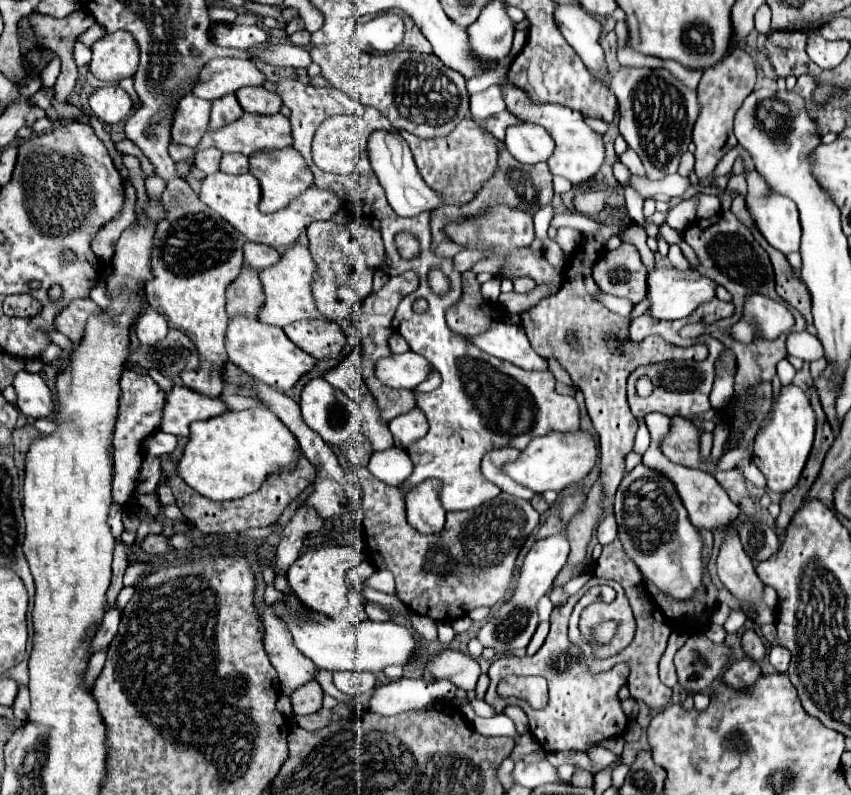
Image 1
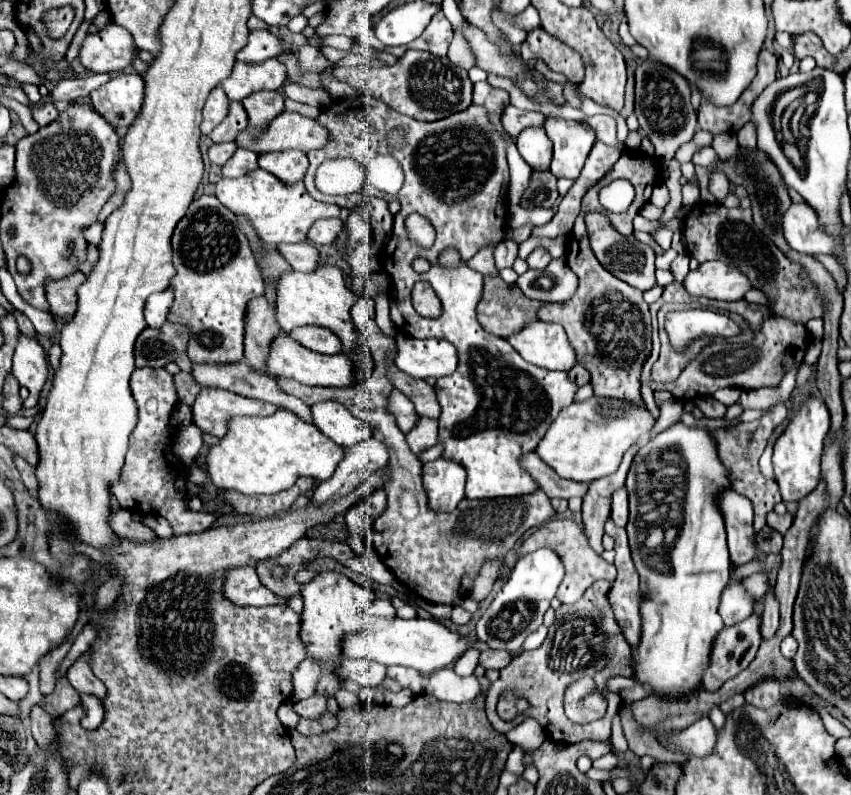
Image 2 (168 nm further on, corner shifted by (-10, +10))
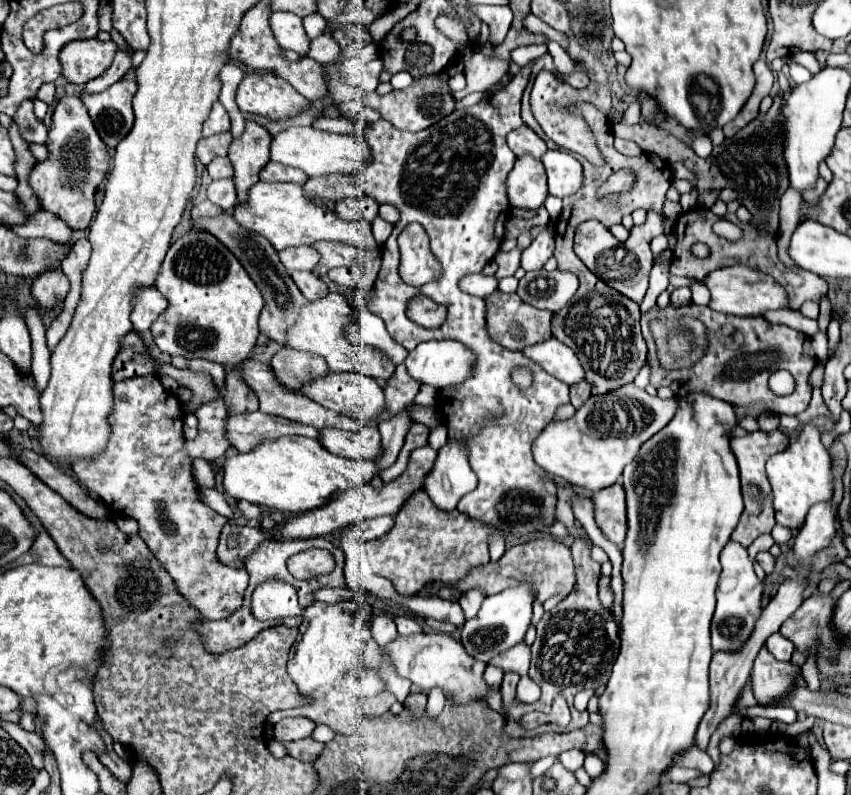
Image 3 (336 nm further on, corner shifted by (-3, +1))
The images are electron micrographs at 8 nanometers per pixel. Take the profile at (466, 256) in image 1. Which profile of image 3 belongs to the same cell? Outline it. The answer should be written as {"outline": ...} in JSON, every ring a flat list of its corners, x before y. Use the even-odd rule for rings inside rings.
{"outline":[[473,273,465,275,459,283,461,291,475,295,475,297,487,297,497,289,497,279,495,275,483,275,483,273]]}

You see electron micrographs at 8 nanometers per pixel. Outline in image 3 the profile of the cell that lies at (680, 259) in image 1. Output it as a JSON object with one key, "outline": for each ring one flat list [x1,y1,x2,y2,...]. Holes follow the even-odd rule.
{"outline":[[691,279,689,285,692,291,692,302,696,305,707,306,711,299,709,290,702,282]]}

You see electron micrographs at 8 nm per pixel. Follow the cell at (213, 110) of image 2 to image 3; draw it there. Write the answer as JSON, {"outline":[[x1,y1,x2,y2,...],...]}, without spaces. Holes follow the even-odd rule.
{"outline":[[215,101,209,117,203,123,203,137,211,137,211,135,217,135,221,131,229,131,229,127,231,127,231,121,229,121,225,107,219,101]]}

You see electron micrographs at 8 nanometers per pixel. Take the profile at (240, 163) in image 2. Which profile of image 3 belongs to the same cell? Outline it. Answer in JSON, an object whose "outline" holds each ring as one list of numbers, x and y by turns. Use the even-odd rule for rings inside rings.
{"outline":[[233,179,211,181,211,185,207,187,207,197,209,197,209,201,213,201,219,207,223,207,225,211,231,211,233,205,237,203,235,181]]}

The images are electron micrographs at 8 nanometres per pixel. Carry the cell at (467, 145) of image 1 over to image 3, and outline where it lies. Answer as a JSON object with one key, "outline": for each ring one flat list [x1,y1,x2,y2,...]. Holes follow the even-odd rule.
{"outline":[[525,65,519,75,513,77,513,81,505,87,505,91,487,95,479,105,473,105,463,111,453,111,433,127,419,131,419,133,405,133,393,127,389,121,379,119,367,123,367,129,359,133,361,139,365,139,371,147,371,163,365,165,363,171,349,173,349,175,333,175,333,177,309,177,307,183,303,185,303,195,309,201,321,201,325,205,329,203,339,203,341,199,347,197,359,197,359,195,369,195,377,203,389,203,399,209,401,217,393,227,391,237,383,245,383,263,381,271,377,275,377,281,371,291,371,301,367,303,369,311,375,313,377,317,383,319,389,335,401,343,407,351,415,349,421,341,429,339,453,339,463,343,471,353,475,355,475,371,473,375,453,387,445,387,439,391,439,411,443,413,443,421,449,431,449,439,463,441,463,445,469,451,469,465,479,477,477,489,467,493,457,509,461,513,467,513,473,519,479,519,483,523,491,523,493,527,501,527,507,533,513,533,515,537,531,535,537,531,549,531,549,525,555,521,553,507,557,501,557,487,555,483,545,475,545,471,533,461,531,455,531,443,535,437,541,433,541,429,555,417,555,411,561,405,569,403,569,385,563,381,551,377,545,373,537,363,521,355,519,351,509,351,497,343,493,343,485,331,485,301,481,297,473,297,463,293,457,283,463,275,467,273,477,273,481,271,499,251,499,245,503,241,505,233,505,221,507,221,507,211,509,211,509,199,505,197,505,179,509,171,513,169,515,163,515,153,507,147,505,135,517,127,523,125,519,107,521,107,521,95,523,89,527,87,531,65],[409,223,421,223,431,239,431,253,435,259,441,263,441,277,423,285,423,287,409,287,405,281,399,277,397,267,399,267,399,247,397,247,397,237,399,233,409,225],[419,293,427,295,435,303,447,305,447,321,443,323,441,329,423,329,417,327,413,321,407,319,405,315,405,303],[515,367,527,367,533,373,533,383,527,389,519,389,513,383,513,369],[503,501,503,517,499,513,499,503]]}

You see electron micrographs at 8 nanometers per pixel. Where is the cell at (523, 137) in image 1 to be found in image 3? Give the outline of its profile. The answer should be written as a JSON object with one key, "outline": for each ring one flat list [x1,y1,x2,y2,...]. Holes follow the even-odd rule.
{"outline":[[521,155,507,177,507,197,511,207,537,209,547,197,547,177,543,163,531,155]]}

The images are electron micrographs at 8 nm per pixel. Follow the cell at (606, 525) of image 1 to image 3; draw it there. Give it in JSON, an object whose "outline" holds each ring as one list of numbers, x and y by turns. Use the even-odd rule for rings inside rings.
{"outline":[[621,481,595,493,593,507,595,507,597,525,601,527,603,535,621,547,623,539,625,539,625,531,627,531,625,491,623,491]]}

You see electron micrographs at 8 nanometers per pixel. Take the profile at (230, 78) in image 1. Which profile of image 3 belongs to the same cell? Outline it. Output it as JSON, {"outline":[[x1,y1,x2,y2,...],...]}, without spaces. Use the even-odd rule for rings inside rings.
{"outline":[[253,71,237,87,237,105,241,111,259,113,271,119,287,119,307,107,307,99,297,95,285,79,273,73]]}

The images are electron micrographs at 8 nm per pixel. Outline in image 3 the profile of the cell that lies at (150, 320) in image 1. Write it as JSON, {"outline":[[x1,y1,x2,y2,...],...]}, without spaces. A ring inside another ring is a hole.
{"outline":[[151,287,151,289,137,291,137,299,133,301,133,313,131,313,135,331,139,333,149,331,149,327,155,323,161,311,165,311,165,307,167,307,167,301,161,297,157,289]]}

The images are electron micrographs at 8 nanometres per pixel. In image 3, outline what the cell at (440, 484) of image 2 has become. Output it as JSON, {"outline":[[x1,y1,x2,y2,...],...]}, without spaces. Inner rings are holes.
{"outline":[[447,441,447,445,439,449,435,465,425,477,423,489,437,509,453,511,459,499,473,491,475,485,477,475,467,463,467,449,461,443]]}

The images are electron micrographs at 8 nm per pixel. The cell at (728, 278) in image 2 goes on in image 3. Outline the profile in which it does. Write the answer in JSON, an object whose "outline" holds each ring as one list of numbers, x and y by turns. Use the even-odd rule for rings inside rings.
{"outline":[[743,265,711,271,703,279,703,285,707,285,707,289,711,291,709,307,713,311,719,311,719,313,761,315,767,309,783,309,787,305,787,293,779,283,775,283,769,275,763,275,763,273,753,271,749,267,743,267]]}

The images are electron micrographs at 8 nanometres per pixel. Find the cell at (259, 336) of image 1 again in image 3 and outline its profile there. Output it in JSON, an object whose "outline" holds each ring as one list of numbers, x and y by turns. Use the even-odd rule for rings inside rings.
{"outline":[[351,371,349,373,327,373,323,379,305,381,301,385,301,391,309,399,321,403,323,407,333,409,343,415,349,415,363,423,367,423,369,419,375,419,383,411,383,389,377,385,377,381,367,375,355,375]]}

